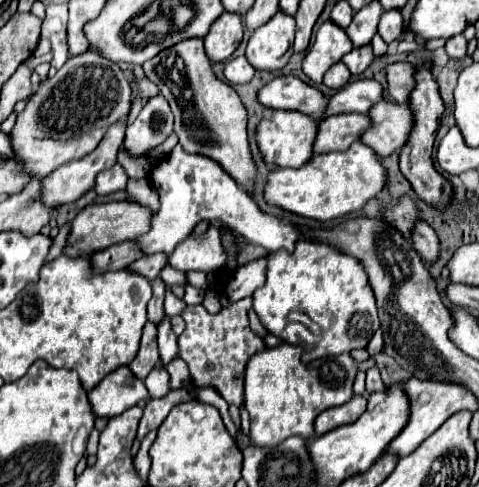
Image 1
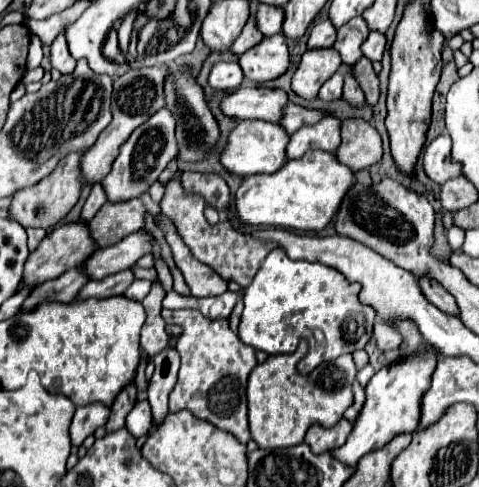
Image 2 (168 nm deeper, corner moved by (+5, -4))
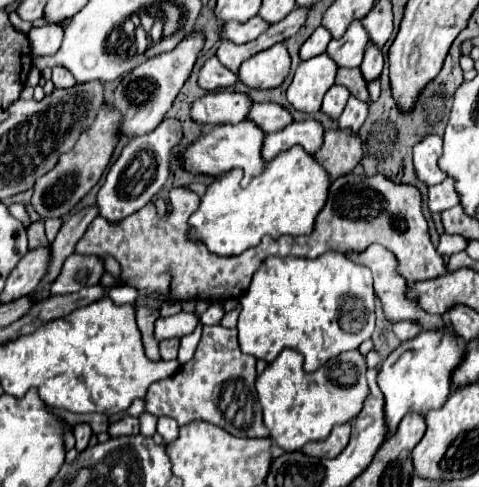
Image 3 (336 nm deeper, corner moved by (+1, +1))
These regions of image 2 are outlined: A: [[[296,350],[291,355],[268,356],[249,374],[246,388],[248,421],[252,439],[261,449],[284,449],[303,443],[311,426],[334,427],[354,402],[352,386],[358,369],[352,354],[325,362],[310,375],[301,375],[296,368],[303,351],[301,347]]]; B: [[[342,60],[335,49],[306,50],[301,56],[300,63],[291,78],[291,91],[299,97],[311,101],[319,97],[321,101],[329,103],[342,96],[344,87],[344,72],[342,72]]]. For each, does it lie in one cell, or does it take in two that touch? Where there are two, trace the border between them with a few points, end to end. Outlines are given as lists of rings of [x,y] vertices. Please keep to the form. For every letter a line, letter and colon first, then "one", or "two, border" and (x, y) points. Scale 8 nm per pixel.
A: one
B: two, border (340, 69), (320, 87), (318, 96)

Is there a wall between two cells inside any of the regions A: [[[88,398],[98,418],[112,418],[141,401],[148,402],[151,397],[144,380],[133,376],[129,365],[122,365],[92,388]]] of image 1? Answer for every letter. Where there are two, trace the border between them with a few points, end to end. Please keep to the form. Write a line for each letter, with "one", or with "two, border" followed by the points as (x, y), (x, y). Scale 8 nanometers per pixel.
A: one

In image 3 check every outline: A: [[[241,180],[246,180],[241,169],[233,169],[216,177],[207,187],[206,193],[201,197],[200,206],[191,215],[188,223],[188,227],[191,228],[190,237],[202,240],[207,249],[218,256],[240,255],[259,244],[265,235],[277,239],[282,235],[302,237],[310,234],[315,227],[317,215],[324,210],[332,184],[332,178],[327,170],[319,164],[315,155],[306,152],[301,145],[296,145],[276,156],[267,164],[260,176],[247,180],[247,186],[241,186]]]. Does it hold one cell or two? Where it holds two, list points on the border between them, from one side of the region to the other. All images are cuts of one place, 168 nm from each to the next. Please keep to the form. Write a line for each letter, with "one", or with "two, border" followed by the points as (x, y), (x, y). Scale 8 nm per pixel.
A: one

